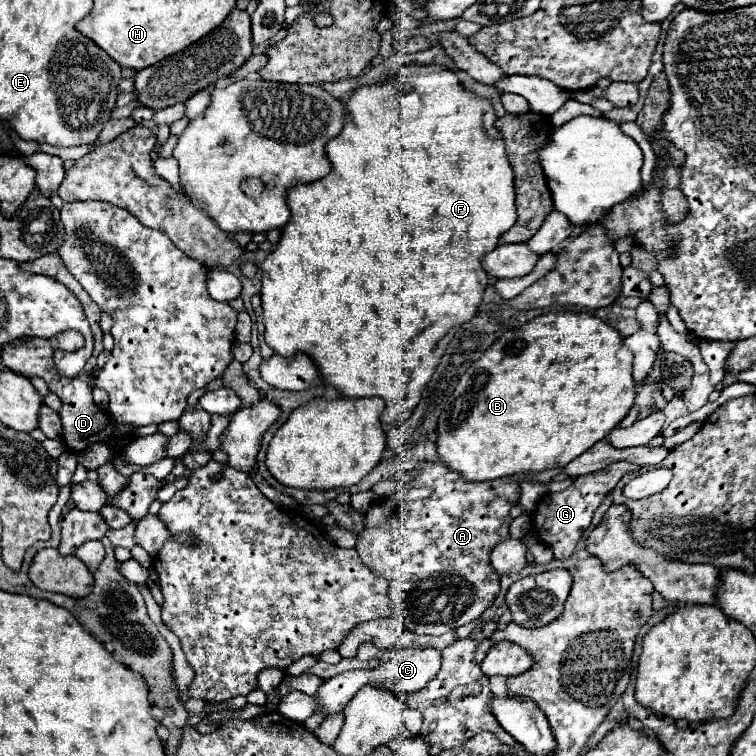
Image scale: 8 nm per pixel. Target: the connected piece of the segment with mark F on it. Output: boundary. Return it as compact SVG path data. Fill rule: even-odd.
M408 65L408 67L402 67L394 77L390 77L390 79L384 81L382 85L364 85L364 87L360 87L358 91L354 91L352 97L346 101L346 109L348 109L348 115L346 115L346 123L344 123L342 133L340 133L338 137L334 137L334 139L326 145L326 153L328 153L328 159L330 159L330 163L332 163L332 173L330 173L328 177L320 179L320 181L314 181L314 183L308 183L308 185L298 185L298 187L294 187L294 189L288 191L288 207L290 207L290 211L292 211L292 219L290 219L288 225L284 227L284 233L282 233L282 237L280 237L276 249L274 249L274 251L262 261L262 265L260 265L260 269L262 269L262 291L260 291L260 297L262 297L262 309L264 309L264 325L266 325L266 333L264 333L264 335L266 335L268 345L274 349L274 353L278 353L278 355L282 355L282 357L292 357L292 355L296 355L296 353L306 353L306 355L314 361L314 365L318 367L322 379L324 379L326 383L330 383L332 387L336 387L338 393L340 393L342 397L358 397L358 393L368 393L368 397L382 397L384 403L386 403L386 407L384 407L384 411L382 411L382 415L380 415L380 421L382 421L382 423L388 423L388 425L394 425L394 423L404 423L404 421L412 415L414 407L418 405L418 401L420 401L420 397L422 397L422 391L424 391L426 383L430 381L432 373L436 371L436 367L438 367L438 363L440 363L440 359L442 359L442 355L444 355L448 343L452 341L456 329L458 329L460 325L464 325L466 321L470 321L470 319L476 315L476 311L478 311L478 305L480 305L480 301L482 301L482 295L484 295L484 289L486 289L488 277L490 277L490 275L486 273L486 269L482 267L482 259L484 259L486 253L490 253L492 249L498 247L500 235L516 223L514 173L512 173L512 167L510 167L510 163L508 163L508 159L506 159L504 141L502 141L502 137L500 137L500 131L496 131L496 127L494 127L496 113L494 113L492 105L490 105L486 99L476 97L474 93L466 91L466 89L458 83L456 73L452 73L452 71L448 71L448 69L440 67L440 65Z

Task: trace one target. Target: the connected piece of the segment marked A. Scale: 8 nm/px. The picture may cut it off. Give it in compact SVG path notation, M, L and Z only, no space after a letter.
M436 461L436 463L420 463L420 467L416 467L412 473L412 481L410 483L404 483L404 487L400 487L400 491L396 491L396 495L392 497L386 497L386 499L380 499L368 513L366 513L366 529L360 533L358 537L358 543L356 543L356 551L360 553L364 565L372 567L378 575L382 575L390 587L388 587L388 597L392 599L394 607L398 609L398 613L402 615L402 621L404 625L418 633L418 635L442 635L446 631L452 631L452 629L458 629L460 625L466 625L474 619L478 619L496 599L498 591L500 591L500 575L492 569L490 565L490 551L504 539L508 539L508 527L512 523L512 517L510 517L510 509L518 503L520 499L520 485L514 477L502 477L500 481L476 481L476 483L470 483L470 481L464 481L464 477L452 469L448 469L442 461Z

